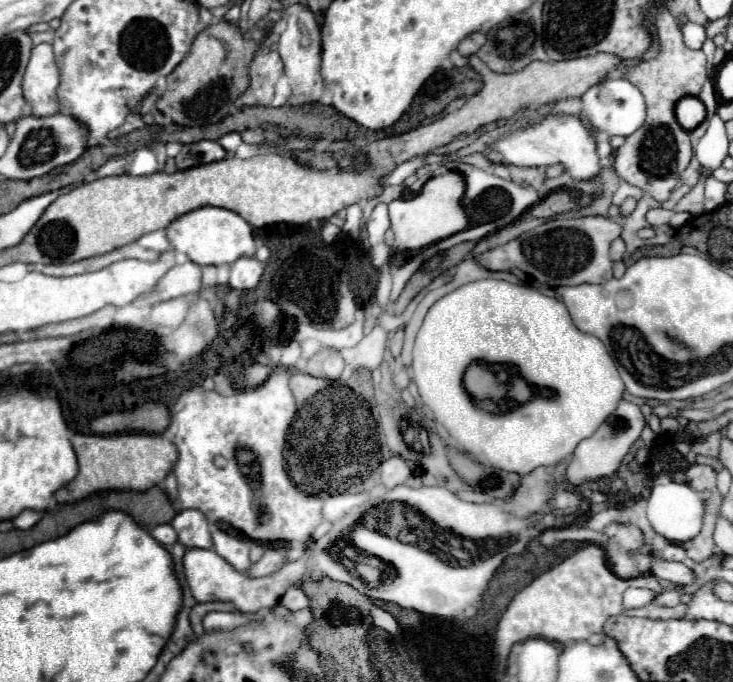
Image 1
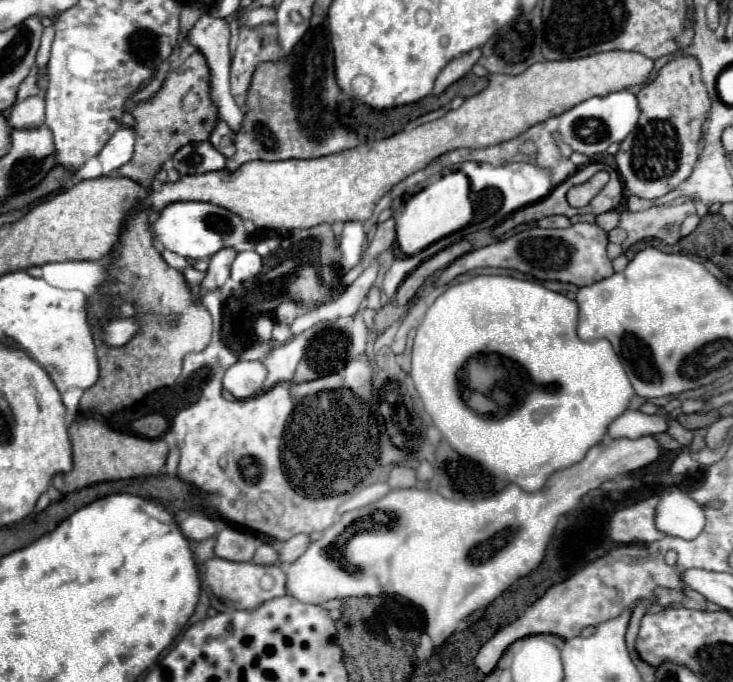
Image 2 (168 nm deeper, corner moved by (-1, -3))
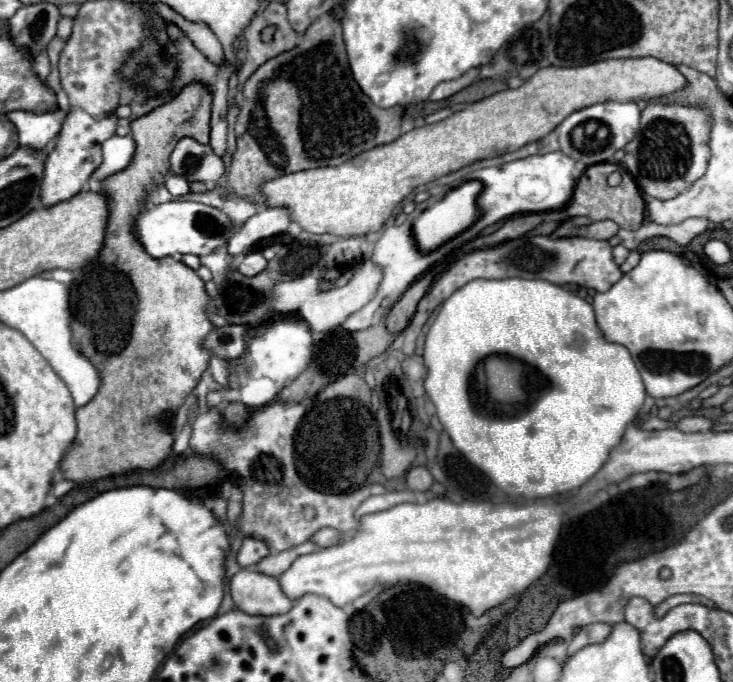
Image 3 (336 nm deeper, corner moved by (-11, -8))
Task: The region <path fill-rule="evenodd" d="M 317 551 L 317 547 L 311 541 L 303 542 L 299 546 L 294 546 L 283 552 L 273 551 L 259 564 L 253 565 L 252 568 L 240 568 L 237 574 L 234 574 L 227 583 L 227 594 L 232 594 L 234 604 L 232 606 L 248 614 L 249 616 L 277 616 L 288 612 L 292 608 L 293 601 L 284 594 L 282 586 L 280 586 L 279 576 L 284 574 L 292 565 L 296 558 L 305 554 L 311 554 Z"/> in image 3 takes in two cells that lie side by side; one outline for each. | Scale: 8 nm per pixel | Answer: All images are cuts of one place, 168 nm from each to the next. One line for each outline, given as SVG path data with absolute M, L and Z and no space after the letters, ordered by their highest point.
M303 542L299 546L283 550L283 552L273 551L260 560L259 564L253 565L252 569L268 576L279 577L290 568L296 558L315 551L317 551L317 547L313 542Z
M240 568L227 583L227 594L232 594L232 606L249 616L277 616L288 612L293 601L284 594L279 577Z

